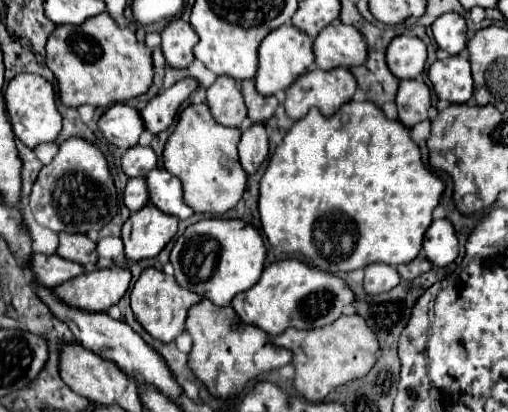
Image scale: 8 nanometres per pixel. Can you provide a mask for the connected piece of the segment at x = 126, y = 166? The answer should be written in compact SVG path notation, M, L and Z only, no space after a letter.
M135 145L121 157L121 167L127 177L141 177L157 167L157 155L151 147Z

